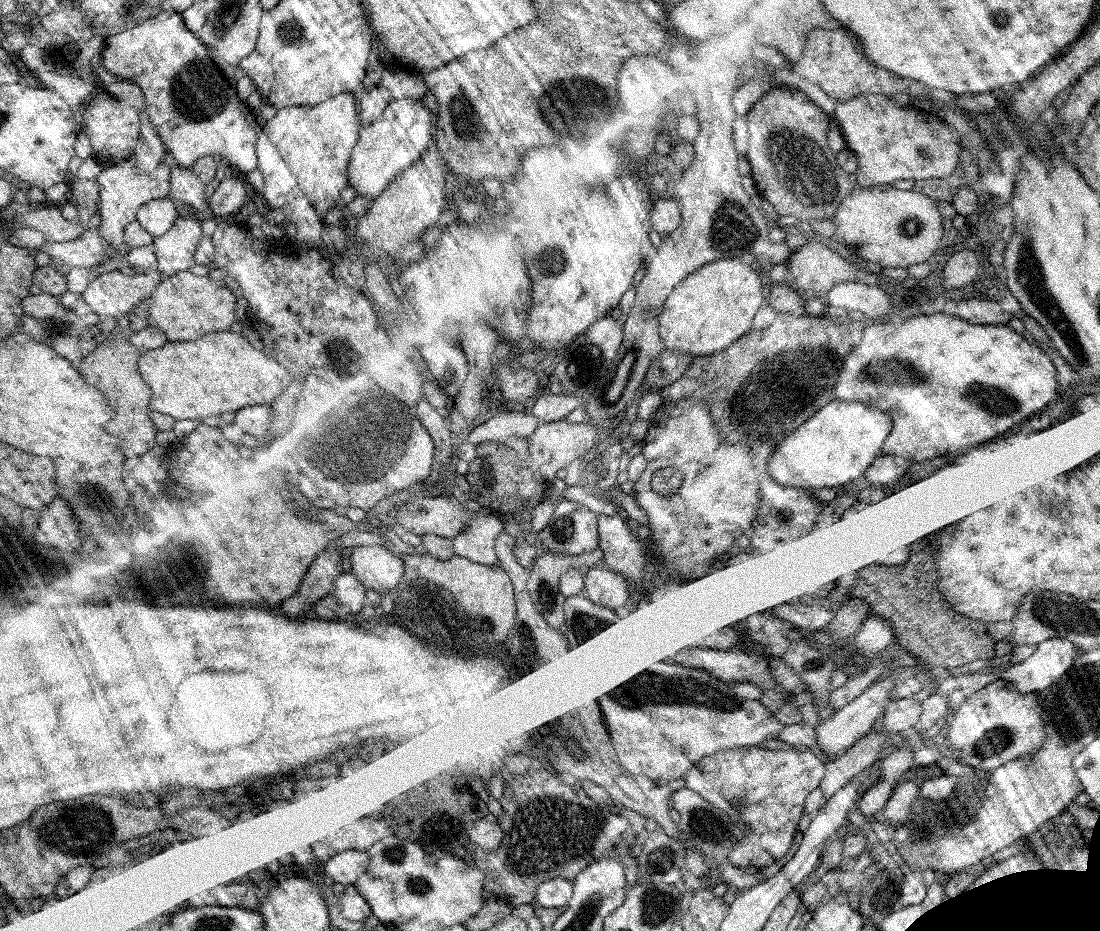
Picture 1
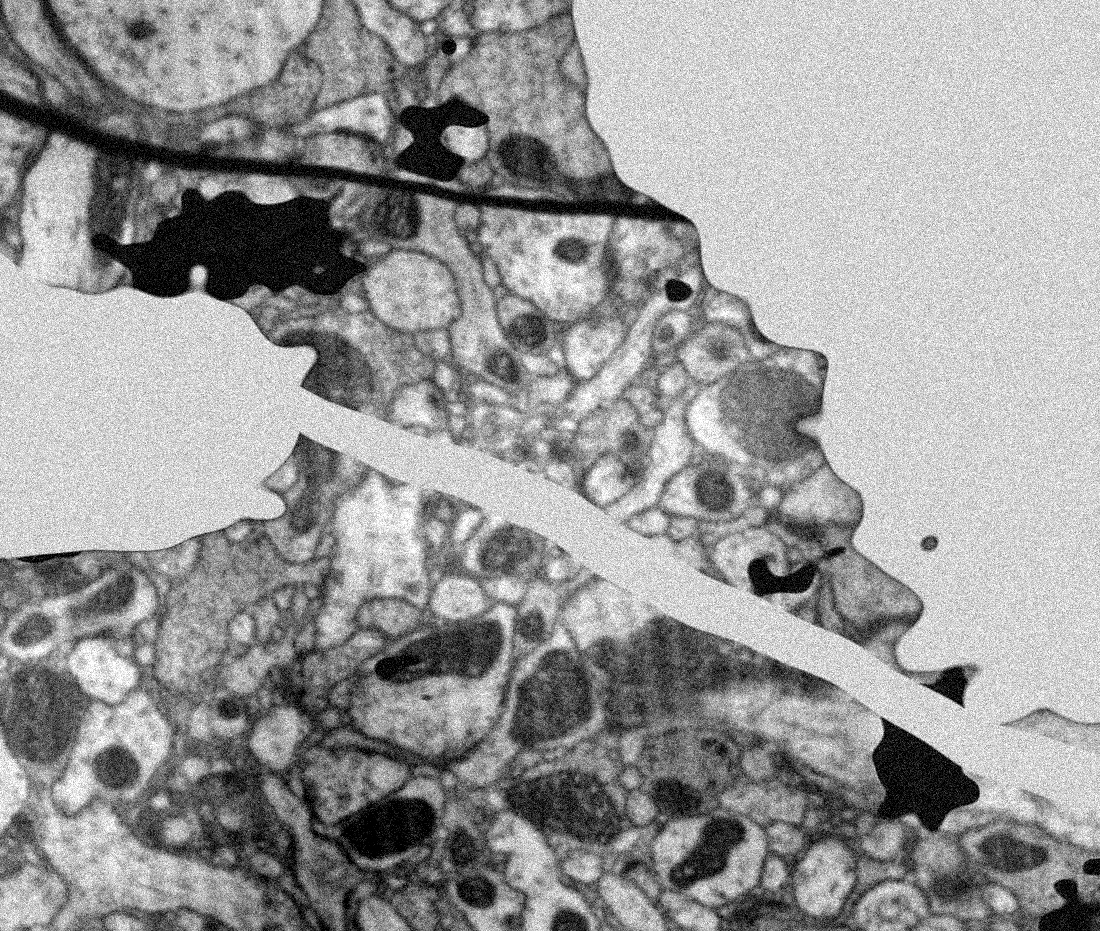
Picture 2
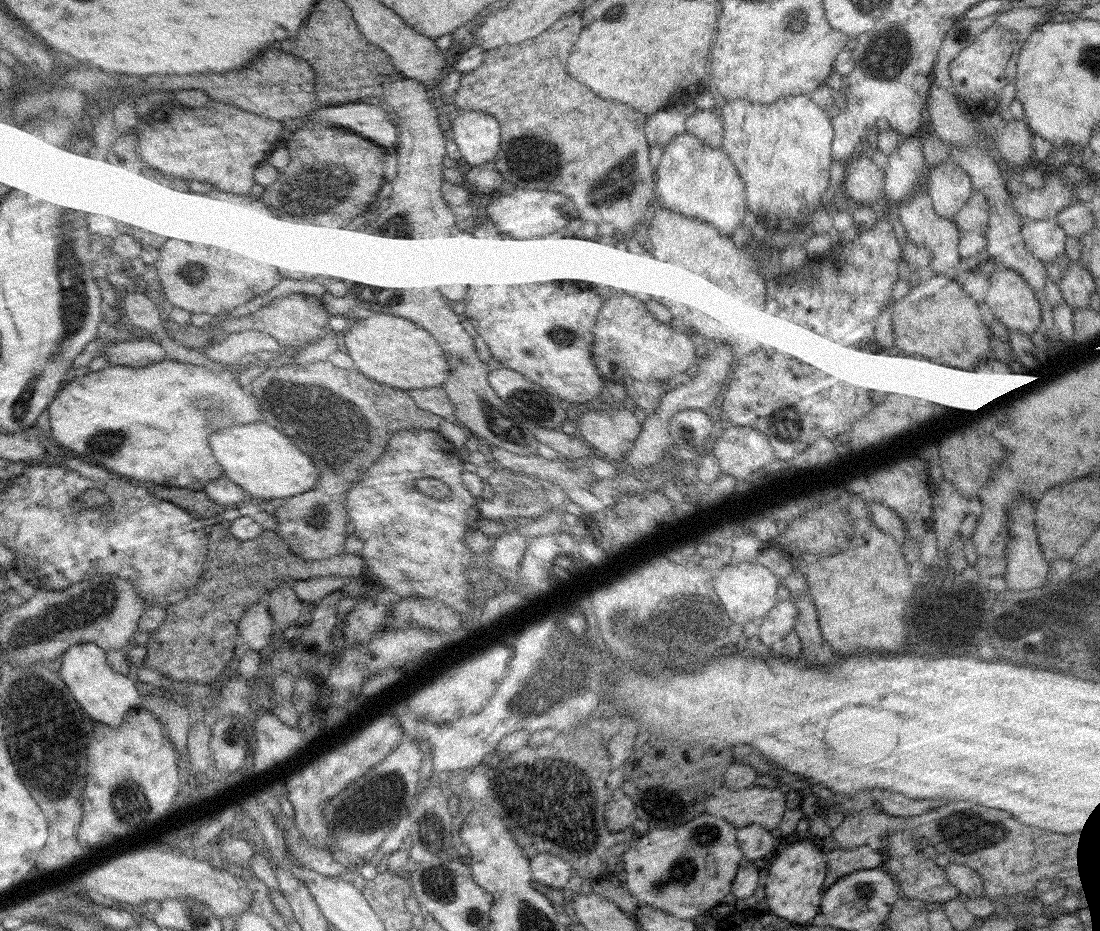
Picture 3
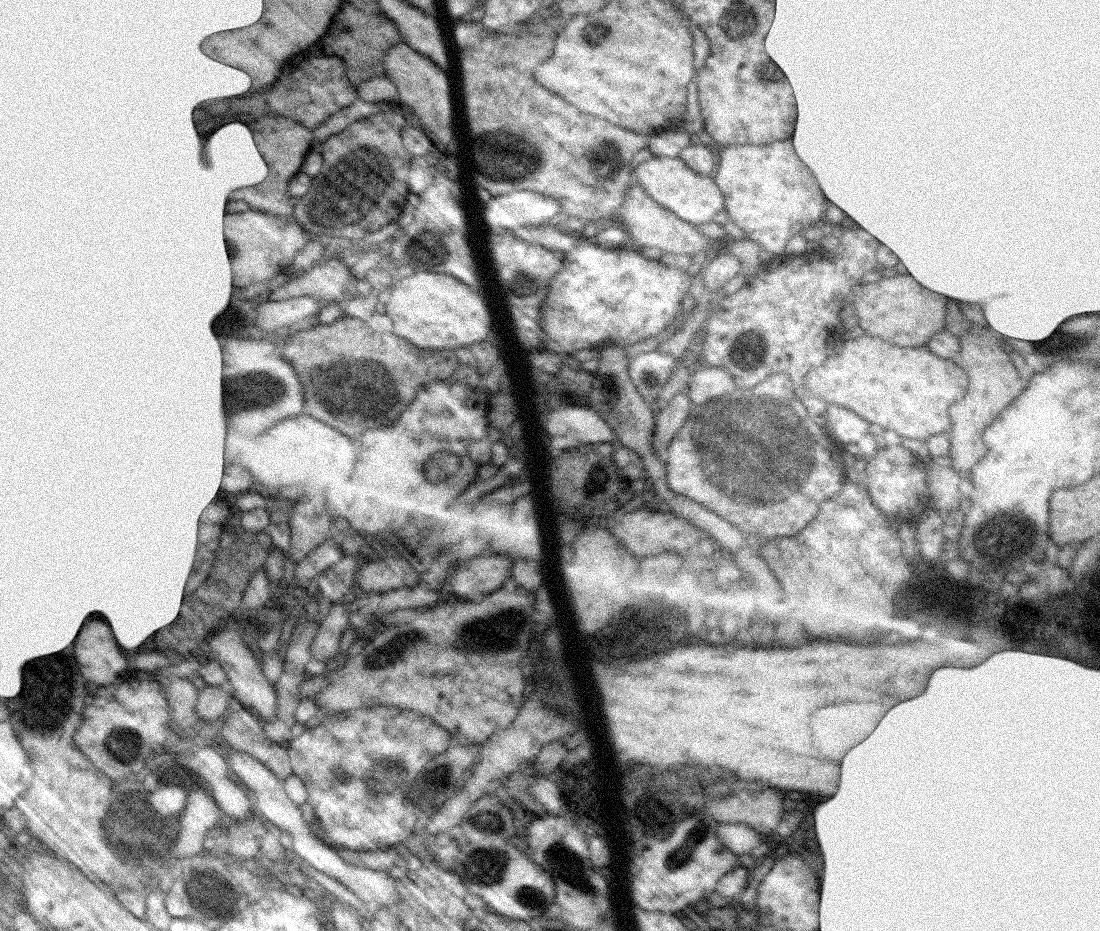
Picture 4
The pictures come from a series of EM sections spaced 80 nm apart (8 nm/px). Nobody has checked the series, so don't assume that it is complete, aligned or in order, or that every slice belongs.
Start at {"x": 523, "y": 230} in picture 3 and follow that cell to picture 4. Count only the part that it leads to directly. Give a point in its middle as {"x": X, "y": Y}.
{"x": 518, "y": 211}

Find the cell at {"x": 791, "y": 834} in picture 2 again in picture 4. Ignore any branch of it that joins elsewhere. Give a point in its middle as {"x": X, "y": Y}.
{"x": 737, "y": 838}

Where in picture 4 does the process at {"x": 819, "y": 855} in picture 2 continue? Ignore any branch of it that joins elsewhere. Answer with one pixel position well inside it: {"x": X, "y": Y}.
{"x": 786, "y": 898}

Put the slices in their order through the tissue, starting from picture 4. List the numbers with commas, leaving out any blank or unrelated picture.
4, 1, 3, 2

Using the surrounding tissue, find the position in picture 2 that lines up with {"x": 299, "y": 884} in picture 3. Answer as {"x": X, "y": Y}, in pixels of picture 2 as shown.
{"x": 323, "y": 893}

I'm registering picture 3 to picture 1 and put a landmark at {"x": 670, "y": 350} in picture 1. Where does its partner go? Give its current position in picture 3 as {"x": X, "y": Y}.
{"x": 436, "y": 385}

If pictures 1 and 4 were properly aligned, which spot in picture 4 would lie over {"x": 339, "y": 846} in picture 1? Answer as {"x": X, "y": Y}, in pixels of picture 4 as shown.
{"x": 751, "y": 817}

